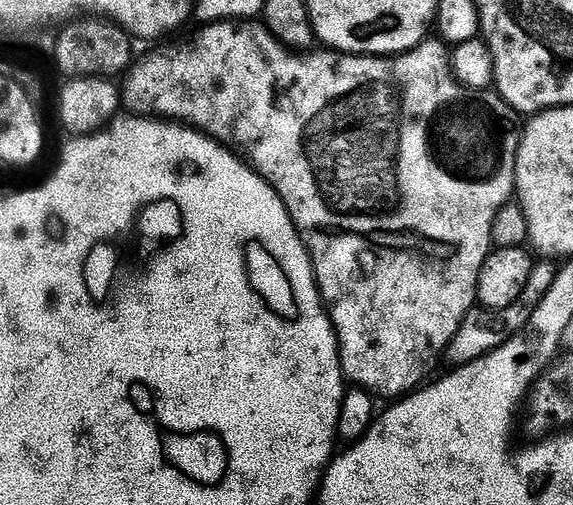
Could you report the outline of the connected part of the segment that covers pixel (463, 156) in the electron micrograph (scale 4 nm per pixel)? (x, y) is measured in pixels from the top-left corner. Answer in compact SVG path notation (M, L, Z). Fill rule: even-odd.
M257 20L211 22L200 29L190 42L182 46L169 46L166 50L153 50L143 55L141 62L139 58L132 63L123 78L125 86L123 82L120 87L124 109L133 116L156 116L162 120L180 122L218 139L222 146L228 146L243 156L255 173L275 188L313 259L317 289L329 311L333 331L337 334L337 346L341 349L341 373L354 387L367 390L378 399L397 400L408 395L426 381L425 373L429 365L448 351L466 316L478 305L479 272L493 246L491 228L498 212L510 205L517 185L517 153L522 132L519 122L517 126L517 111L492 89L474 93L462 86L453 73L450 51L446 43L440 40L426 40L409 53L396 56L342 54L328 48L317 48L321 50L314 49L302 56L282 44ZM249 138L270 138L278 142L277 146L253 146Z

